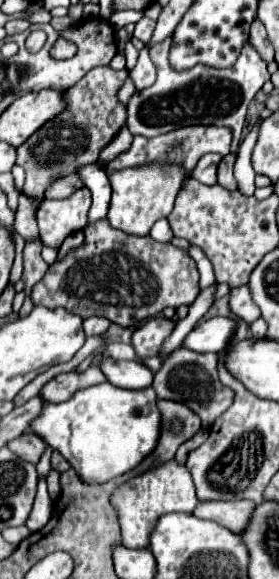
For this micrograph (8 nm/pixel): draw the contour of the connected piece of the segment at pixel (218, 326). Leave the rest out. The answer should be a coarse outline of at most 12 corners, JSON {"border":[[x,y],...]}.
{"border":[[215,316],[183,340],[195,352],[221,352],[237,322]]}

